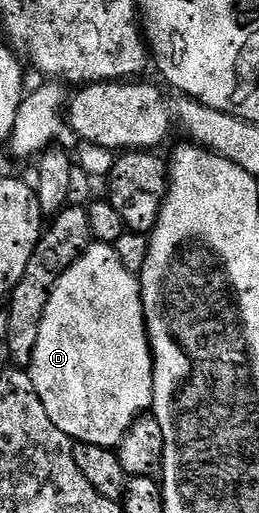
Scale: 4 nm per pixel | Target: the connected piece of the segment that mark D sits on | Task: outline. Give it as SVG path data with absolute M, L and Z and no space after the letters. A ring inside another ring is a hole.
M91 243L90 249L56 282L48 298L44 318L40 322L40 338L36 338L36 350L32 354L28 371L32 378L32 386L36 386L36 394L40 394L40 402L44 402L44 410L48 410L48 418L52 418L52 422L56 422L56 426L60 426L60 430L64 430L66 436L80 444L117 449L126 437L128 429L138 421L138 417L151 411L154 403L154 356L150 352L150 339L146 337L142 285L139 277L121 262L115 245Z

